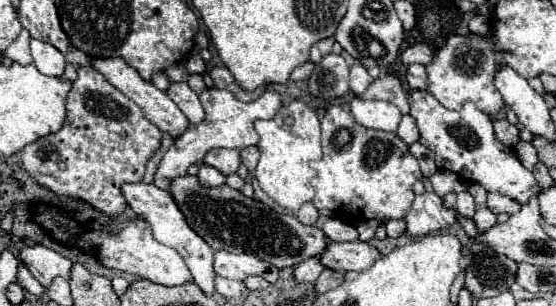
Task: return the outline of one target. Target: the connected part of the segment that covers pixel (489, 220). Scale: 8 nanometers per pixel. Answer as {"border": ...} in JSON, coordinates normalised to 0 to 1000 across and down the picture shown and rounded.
{"border":[[[860,680],[860,693],[853,699],[853,719],[860,752],[878,752],[892,732],[892,699],[881,680]]]}

